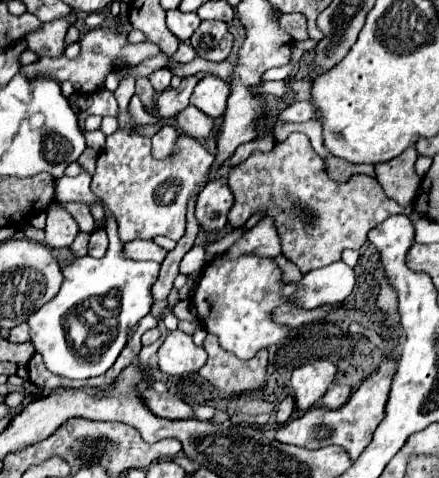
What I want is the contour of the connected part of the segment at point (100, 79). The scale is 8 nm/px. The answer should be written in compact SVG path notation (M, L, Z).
M124 22L120 28L98 28L98 30L92 30L88 32L86 36L79 40L80 54L78 58L74 60L68 60L66 56L62 58L40 58L38 62L34 64L28 64L28 66L22 66L20 68L20 74L26 76L26 78L38 78L38 76L52 76L56 82L72 82L72 86L76 88L76 92L82 92L82 94L90 94L90 92L96 92L98 88L104 88L104 76L110 72L112 64L118 60L118 58L124 58L128 60L130 66L138 66L142 64L144 60L148 58L154 58L156 54L160 54L160 48L152 42L140 42L140 44L130 44L126 40L126 32L130 30L130 22Z

